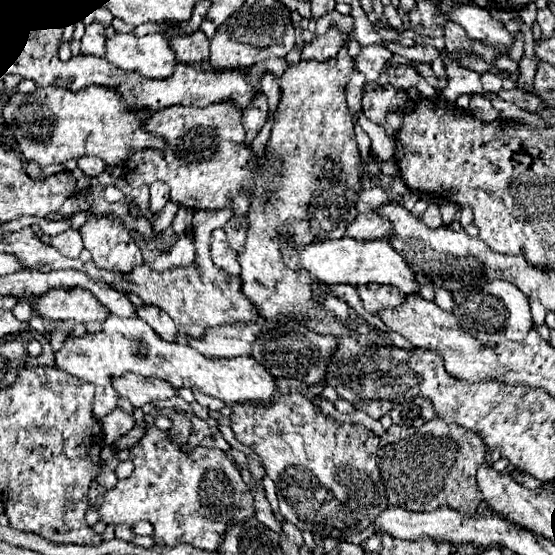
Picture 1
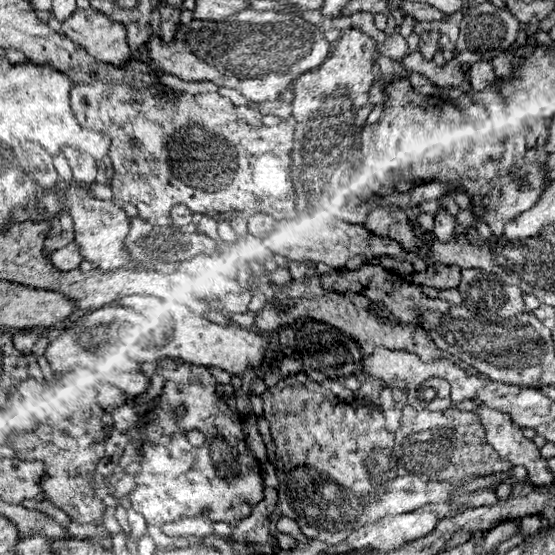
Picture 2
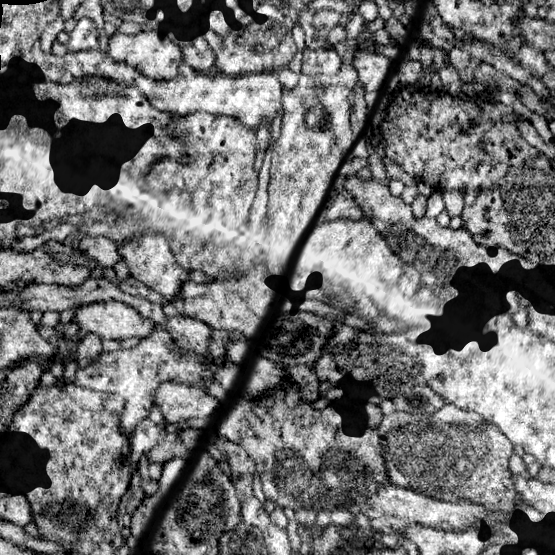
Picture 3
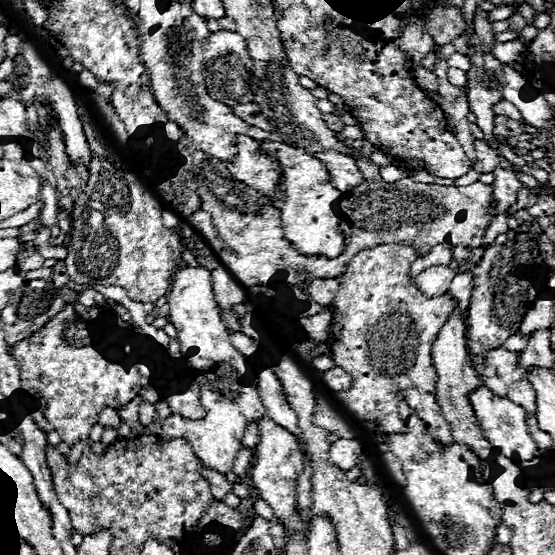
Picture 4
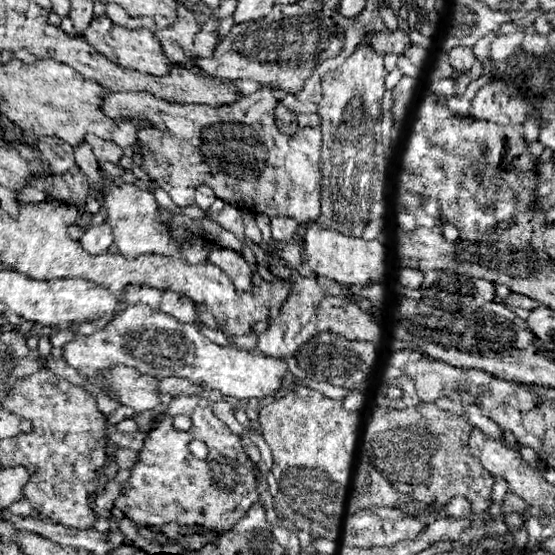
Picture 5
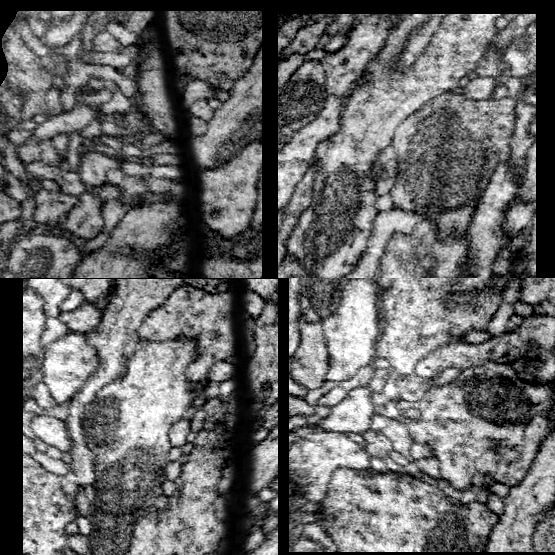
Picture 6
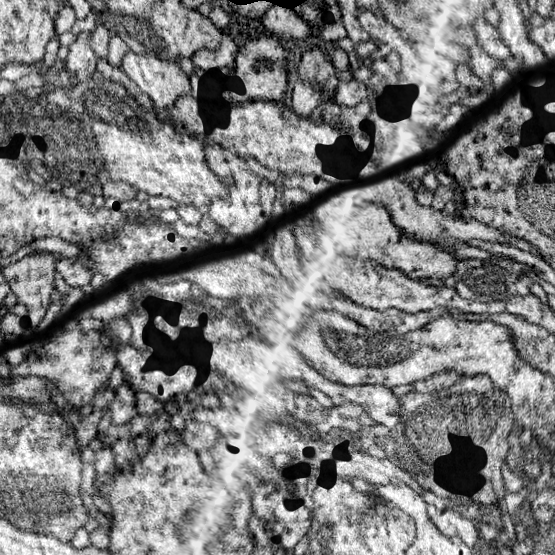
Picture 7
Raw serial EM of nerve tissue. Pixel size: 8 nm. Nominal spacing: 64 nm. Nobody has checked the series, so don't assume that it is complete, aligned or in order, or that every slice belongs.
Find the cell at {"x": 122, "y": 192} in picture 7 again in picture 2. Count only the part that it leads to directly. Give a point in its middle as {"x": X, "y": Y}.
{"x": 84, "y": 170}

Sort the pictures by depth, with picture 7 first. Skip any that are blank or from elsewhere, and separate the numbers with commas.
7, 6, 3, 1, 4, 5, 2

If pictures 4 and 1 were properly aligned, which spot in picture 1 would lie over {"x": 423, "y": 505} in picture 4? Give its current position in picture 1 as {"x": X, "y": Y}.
{"x": 54, "y": 143}

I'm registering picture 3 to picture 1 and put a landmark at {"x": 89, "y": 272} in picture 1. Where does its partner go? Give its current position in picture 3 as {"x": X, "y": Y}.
{"x": 122, "y": 283}

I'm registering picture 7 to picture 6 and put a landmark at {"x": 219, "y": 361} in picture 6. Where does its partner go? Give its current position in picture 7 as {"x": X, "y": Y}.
{"x": 200, "y": 215}

